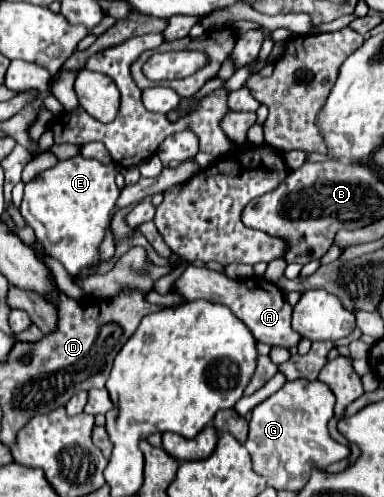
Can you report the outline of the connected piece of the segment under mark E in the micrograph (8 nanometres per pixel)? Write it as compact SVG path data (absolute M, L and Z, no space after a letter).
M76 154L68 160L60 160L56 166L44 170L24 186L20 214L36 232L44 252L62 262L72 276L82 274L84 268L94 268L100 264L100 244L106 236L112 210L120 196L120 188L114 182L116 174L116 164L106 166L98 160Z

